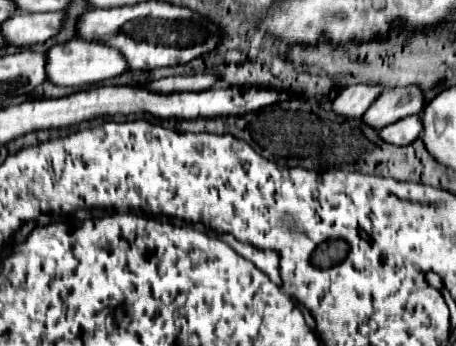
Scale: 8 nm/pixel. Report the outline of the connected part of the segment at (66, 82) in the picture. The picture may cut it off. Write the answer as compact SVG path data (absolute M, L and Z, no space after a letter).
M72 39L64 45L54 45L54 47L50 47L46 57L50 59L48 79L54 85L62 85L62 87L94 85L94 83L100 83L106 79L120 77L130 69L124 55L118 49L106 47L102 43L94 43L94 41L84 41L84 39Z

